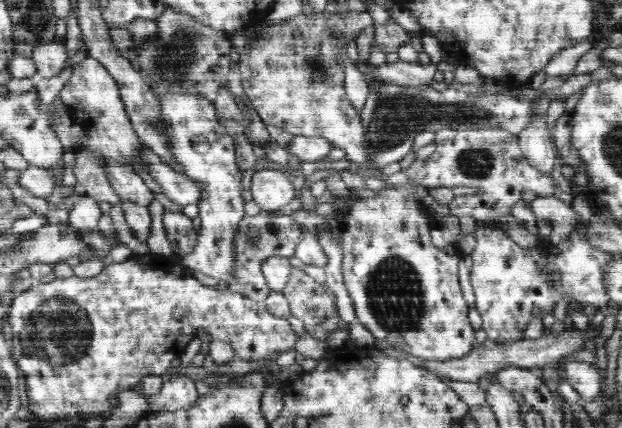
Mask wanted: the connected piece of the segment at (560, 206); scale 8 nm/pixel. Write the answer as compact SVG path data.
M538 196L530 201L530 210L538 219L551 221L551 235L555 244L562 243L569 237L576 226L577 215L570 204L554 197Z

